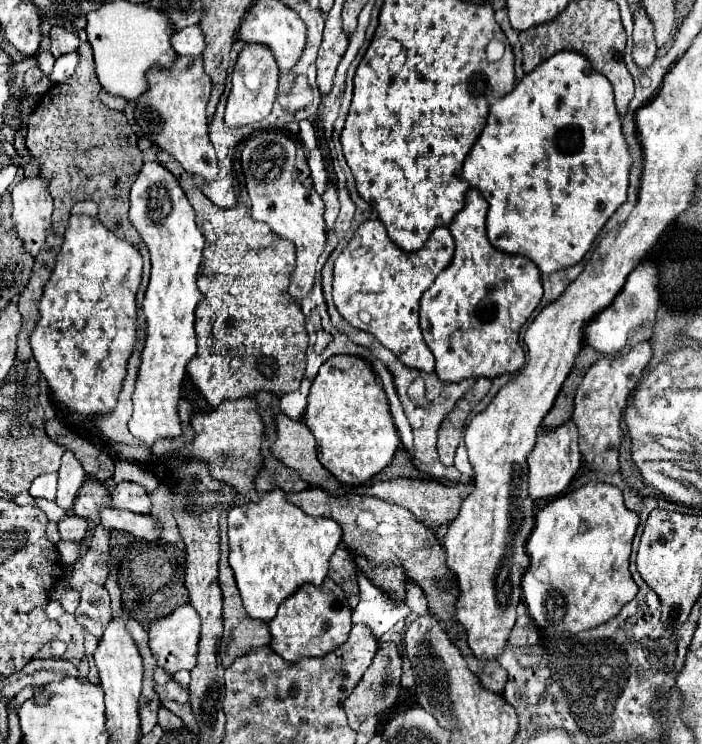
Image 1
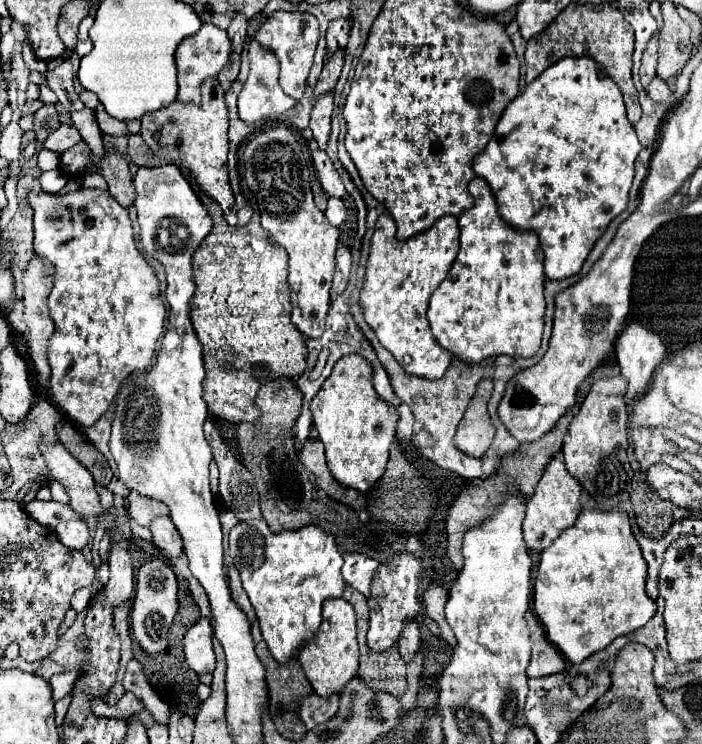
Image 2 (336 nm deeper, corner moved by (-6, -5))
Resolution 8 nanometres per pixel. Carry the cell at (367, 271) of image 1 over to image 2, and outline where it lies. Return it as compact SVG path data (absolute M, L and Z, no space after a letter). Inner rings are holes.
M383 214L379 216L375 224L375 232L371 238L371 250L367 258L367 272L365 272L365 280L361 286L359 302L363 308L363 316L367 324L371 324L379 342L395 356L395 360L403 366L407 374L421 376L421 378L441 378L451 364L453 356L443 352L443 348L439 348L439 344L433 340L433 334L427 322L427 306L429 306L431 294L435 292L435 288L441 284L451 264L455 262L457 252L459 252L459 226L457 226L457 218L453 216L443 216L429 230L415 234L405 242L395 238L395 222L391 216Z

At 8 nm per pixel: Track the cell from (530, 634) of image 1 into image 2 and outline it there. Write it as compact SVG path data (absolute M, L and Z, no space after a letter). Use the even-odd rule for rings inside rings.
M527 612L527 624L531 630L531 642L533 642L533 654L531 662L527 666L529 678L539 678L547 674L555 674L565 670L565 660L559 656L559 650L547 640L545 630L539 626L539 620L533 616L533 612Z

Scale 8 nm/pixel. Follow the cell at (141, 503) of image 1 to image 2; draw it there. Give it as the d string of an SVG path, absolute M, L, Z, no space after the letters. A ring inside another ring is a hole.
M157 516L151 522L151 534L153 534L153 542L157 548L165 550L169 556L179 556L183 552L183 542L181 536L175 528L175 524L171 522L169 516Z

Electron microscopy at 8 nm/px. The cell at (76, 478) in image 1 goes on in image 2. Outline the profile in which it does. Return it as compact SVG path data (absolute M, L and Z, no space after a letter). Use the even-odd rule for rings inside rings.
M67 520L63 524L59 524L55 528L59 540L69 546L69 548L75 548L75 550L81 550L83 546L87 546L87 540L89 540L89 528L83 520Z

